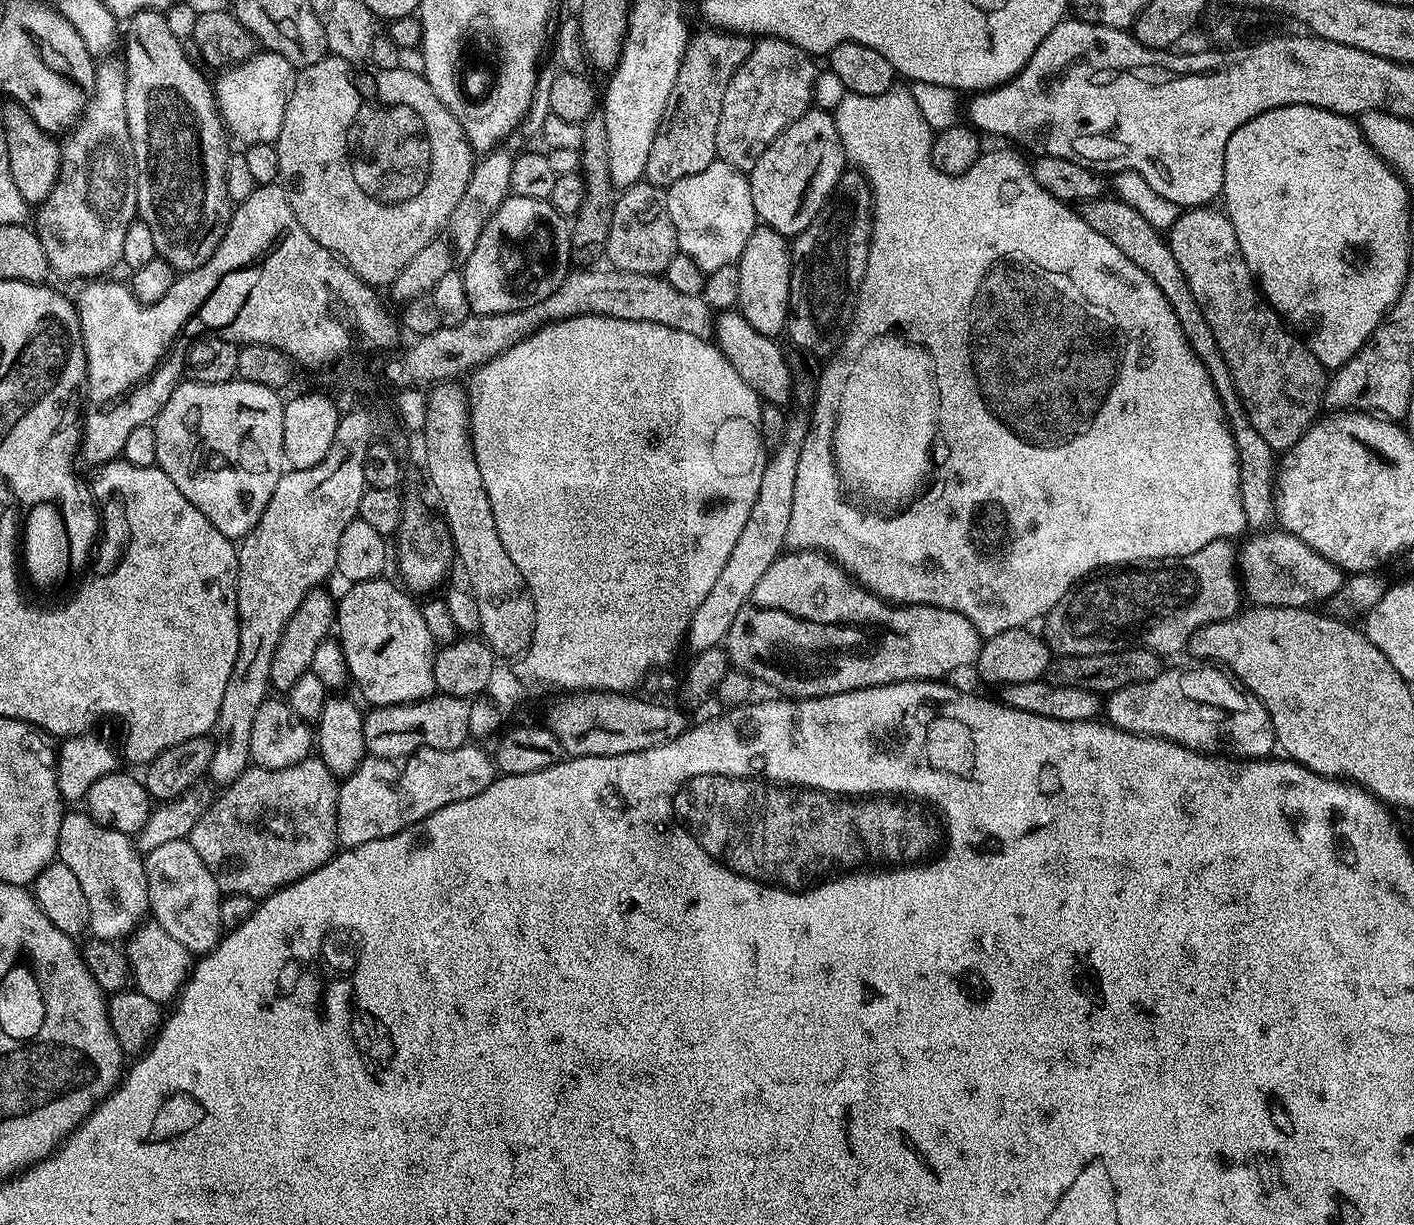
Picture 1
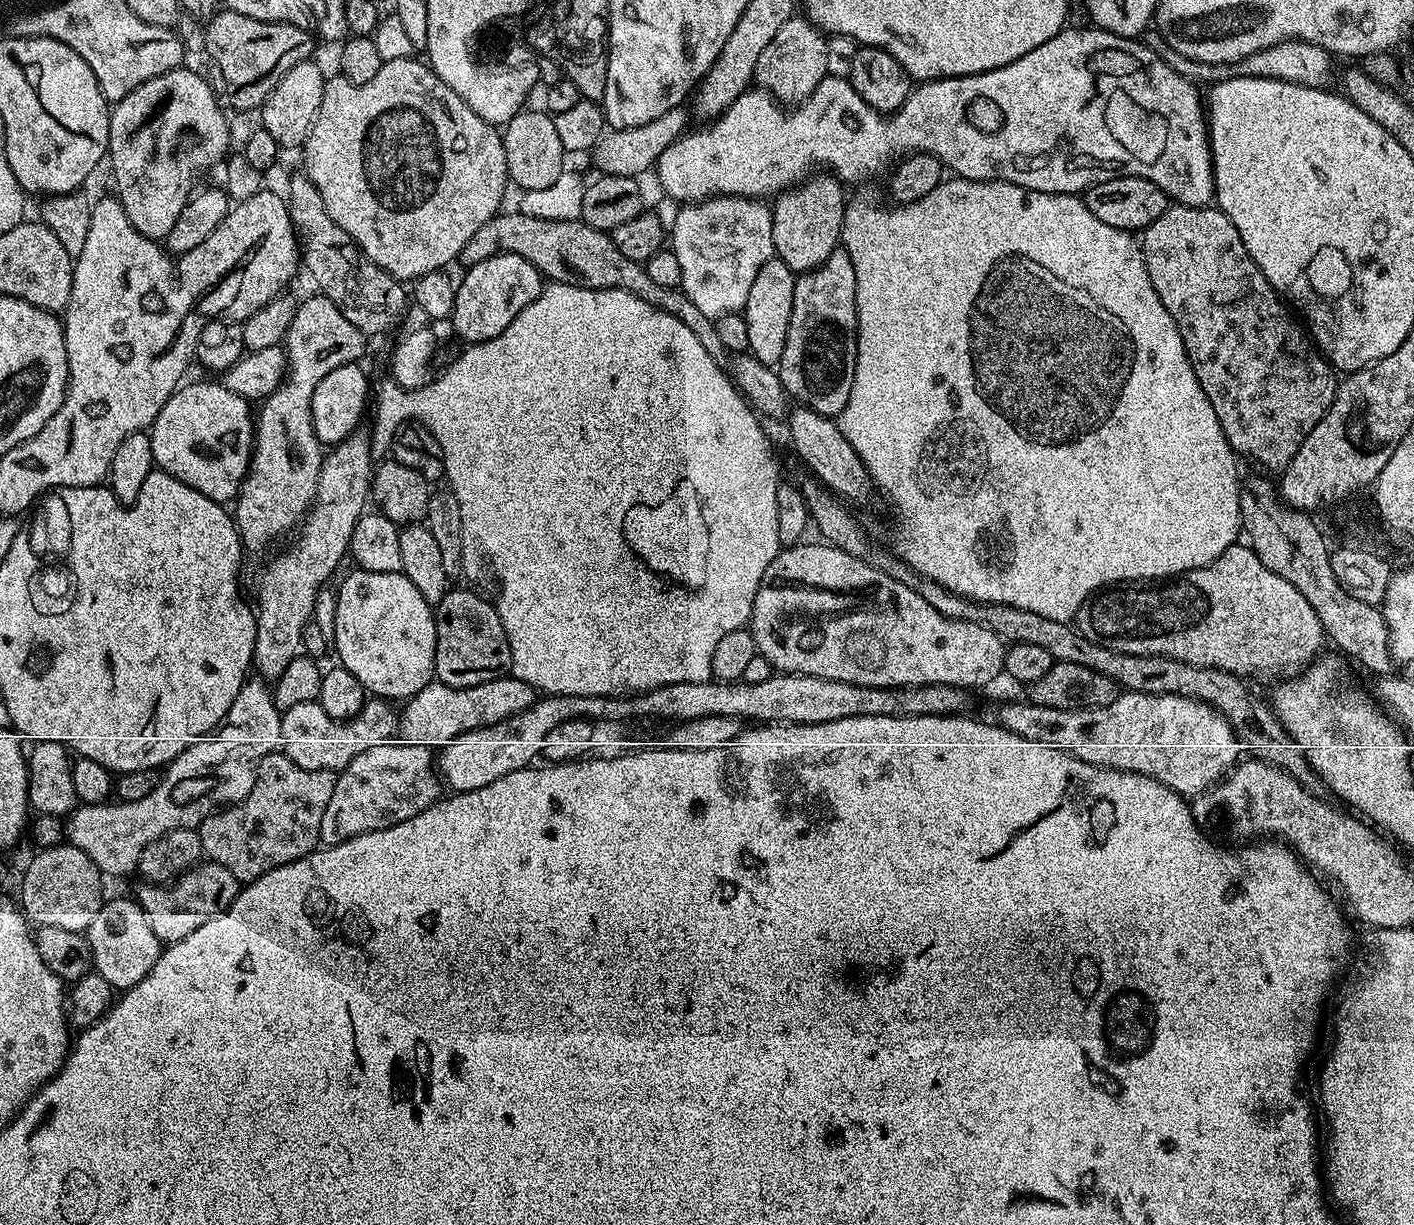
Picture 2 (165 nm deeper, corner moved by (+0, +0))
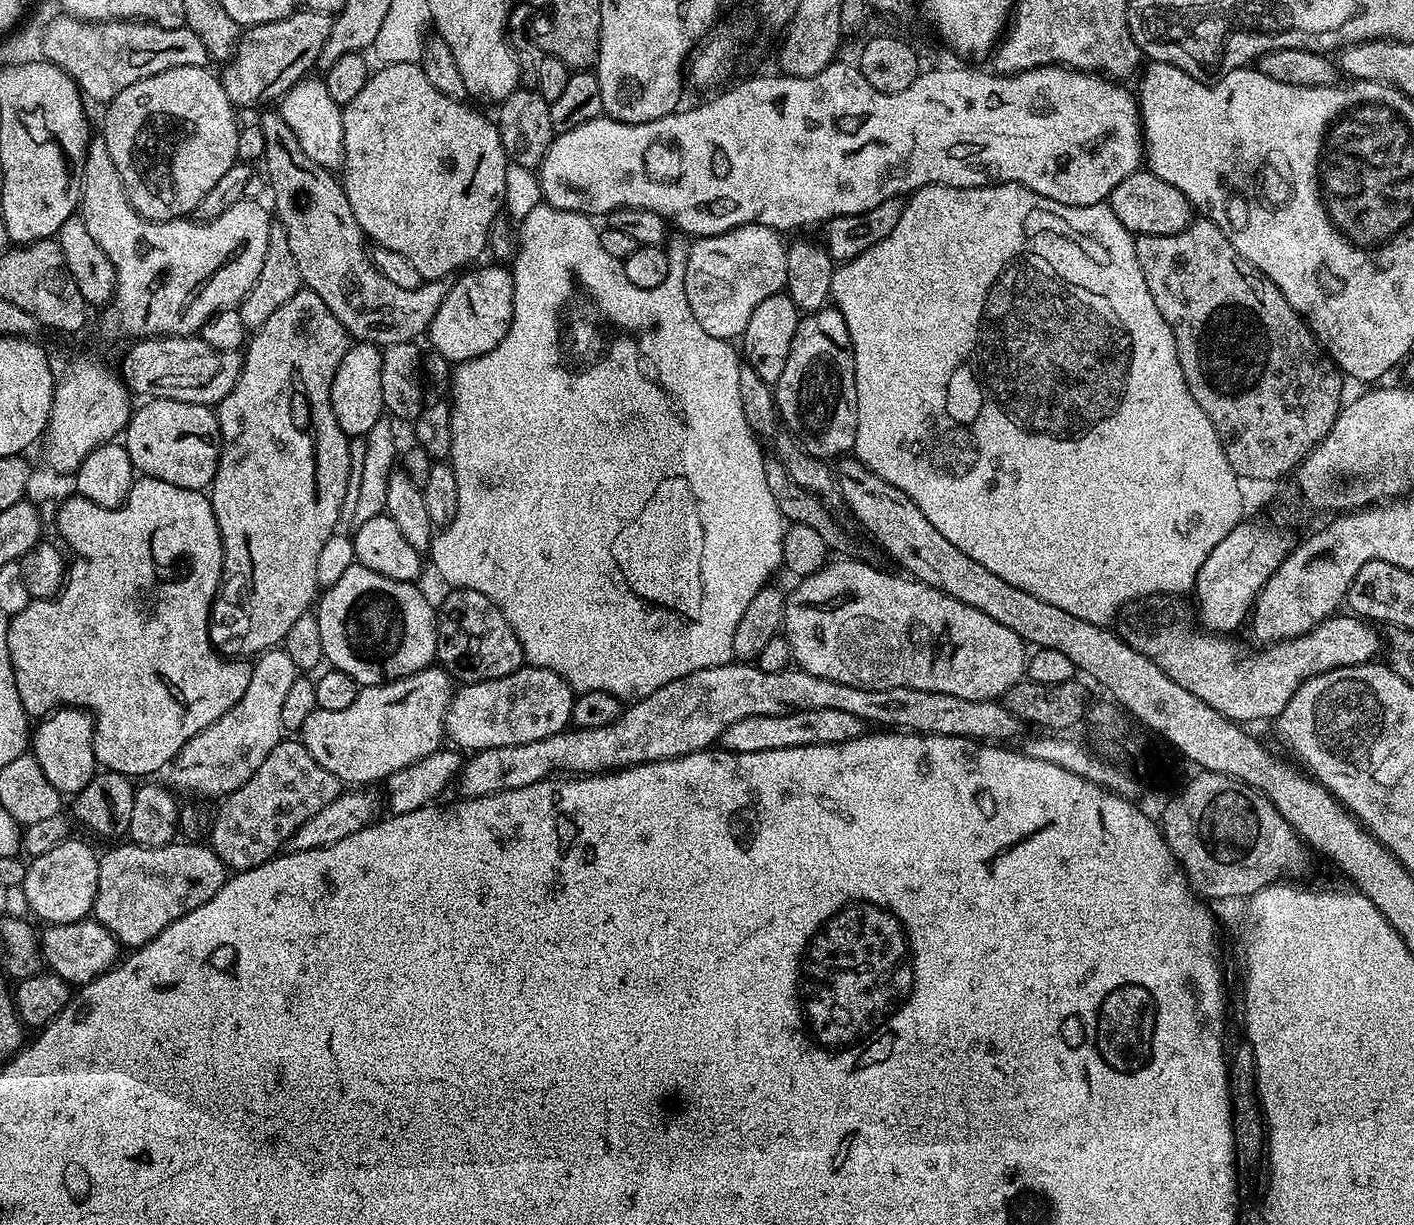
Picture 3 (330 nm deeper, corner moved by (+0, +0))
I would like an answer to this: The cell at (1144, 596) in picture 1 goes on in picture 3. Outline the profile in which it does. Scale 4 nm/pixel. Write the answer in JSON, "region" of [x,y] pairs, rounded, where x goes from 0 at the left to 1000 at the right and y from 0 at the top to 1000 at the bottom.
{"region":[[[815,491],[813,496],[806,496],[804,500],[801,500],[798,503],[793,502],[792,513],[791,512],[791,518],[793,522],[796,522],[802,531],[805,531],[808,534],[810,534],[810,537],[815,539],[819,544],[820,544],[825,552],[830,557],[833,557],[833,560],[836,560],[836,563],[842,563],[842,567],[844,567],[844,570],[850,570],[850,573],[853,573],[853,576],[856,576],[859,580],[861,580],[861,583],[864,583],[868,588],[873,588],[875,589],[880,589],[880,588],[897,588],[897,589],[902,589],[902,585],[907,583],[907,580],[909,580],[909,573],[912,573],[912,570],[915,570],[915,567],[919,562],[919,558],[921,555],[925,555],[928,552],[931,552],[936,549],[940,549],[944,545],[954,545],[958,542],[966,542],[974,538],[973,531],[977,531],[977,522],[973,520],[974,513],[972,512],[968,511],[964,505],[960,504],[958,502],[953,501],[953,503],[950,503],[950,501],[946,501],[944,503],[941,503],[939,505],[935,507],[929,514],[926,514],[923,519],[917,519],[916,522],[906,522],[905,524],[900,525],[899,527],[892,528],[890,531],[892,532],[888,532],[886,534],[883,539],[877,539],[877,532],[874,530],[874,526],[873,523],[870,522],[868,518],[866,518],[858,518],[856,516],[853,516],[849,514],[840,504],[840,496],[837,493],[818,493],[820,491]]]}

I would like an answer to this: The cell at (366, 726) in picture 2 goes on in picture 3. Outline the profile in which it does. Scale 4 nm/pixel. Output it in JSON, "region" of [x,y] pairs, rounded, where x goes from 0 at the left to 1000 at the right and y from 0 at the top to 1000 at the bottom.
{"region":[[[303,544],[298,549],[290,550],[284,555],[275,555],[273,558],[261,558],[252,566],[250,573],[245,580],[228,580],[223,578],[214,589],[211,598],[212,607],[219,612],[219,619],[225,625],[231,625],[233,632],[239,634],[243,642],[263,642],[265,637],[274,638],[276,632],[312,613],[315,607],[314,587],[321,567],[321,555],[311,544]]]}

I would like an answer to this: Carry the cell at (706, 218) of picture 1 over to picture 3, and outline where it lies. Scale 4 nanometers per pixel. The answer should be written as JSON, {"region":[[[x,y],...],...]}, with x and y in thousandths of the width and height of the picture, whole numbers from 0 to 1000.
{"region":[[[525,183],[511,191],[496,193],[483,213],[484,236],[494,260],[494,266],[499,273],[516,279],[525,275],[528,263],[533,256],[533,250],[547,240],[555,238],[557,231],[557,203],[552,190],[545,184]]]}

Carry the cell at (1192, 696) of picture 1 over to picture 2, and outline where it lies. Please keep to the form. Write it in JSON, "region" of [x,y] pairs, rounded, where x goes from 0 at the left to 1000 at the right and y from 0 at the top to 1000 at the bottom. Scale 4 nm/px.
{"region":[[[793,564],[785,576],[760,580],[745,580],[729,573],[710,575],[703,588],[723,602],[740,606],[765,622],[815,633],[840,651],[862,639],[877,619],[877,607],[868,585],[849,571],[832,567]]]}

